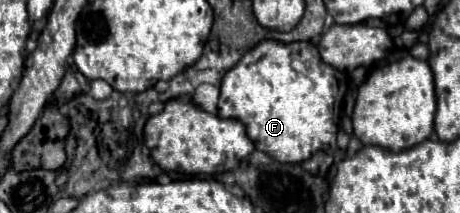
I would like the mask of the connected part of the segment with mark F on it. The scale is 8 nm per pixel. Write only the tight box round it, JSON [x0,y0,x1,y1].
[219,40,347,162]

